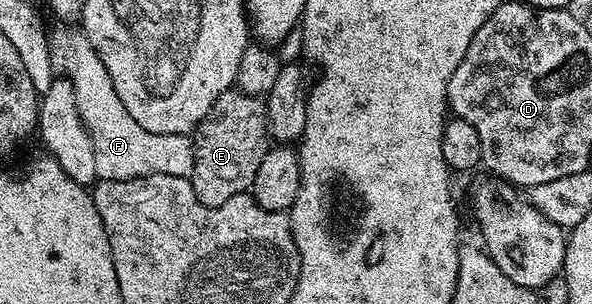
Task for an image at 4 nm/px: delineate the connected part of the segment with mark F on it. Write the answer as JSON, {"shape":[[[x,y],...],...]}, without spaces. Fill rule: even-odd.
{"shape":[[[57,25],[48,32],[49,52],[51,53],[51,65],[58,76],[71,81],[75,89],[75,105],[79,105],[79,117],[83,117],[83,125],[95,145],[95,169],[98,180],[102,179],[136,179],[138,175],[154,175],[155,173],[167,173],[171,177],[183,177],[189,179],[193,174],[195,157],[193,156],[193,140],[188,135],[160,135],[159,133],[147,133],[131,113],[119,101],[119,93],[115,93],[115,85],[111,81],[111,73],[99,61],[99,53],[87,41],[85,32],[73,25]]]}

